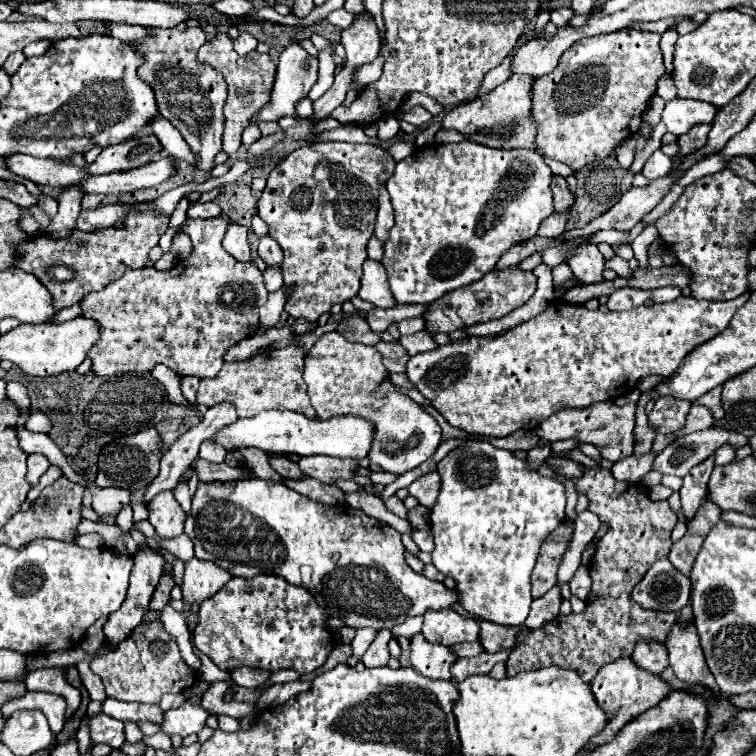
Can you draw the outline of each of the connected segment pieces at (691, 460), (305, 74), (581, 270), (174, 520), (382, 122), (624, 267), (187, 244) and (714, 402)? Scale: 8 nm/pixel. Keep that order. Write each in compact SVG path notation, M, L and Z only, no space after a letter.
M710 427L698 433L678 437L662 453L658 453L654 469L660 473L684 477L694 465L702 463L706 457L716 453L716 449L724 443L730 443L734 447L744 447L748 445L748 437L720 427Z
M290 43L278 61L276 83L272 89L272 101L254 117L252 123L278 121L284 115L296 113L296 103L308 97L308 91L318 77L318 59L310 57L300 43Z
M584 245L568 261L570 269L582 283L600 283L604 271L604 257L596 245Z
M164 491L158 497L154 497L148 503L148 511L150 511L148 521L152 523L158 537L172 539L184 533L186 513L180 509L180 505L176 505L172 491Z
M388 115L388 117L378 120L377 126L377 137L383 141L393 138L400 131L399 123L392 115Z
M615 256L610 260L606 260L605 267L614 270L618 276L621 277L630 277L632 273L628 262L618 256Z
M176 233L174 239L172 239L172 249L170 253L176 257L176 259L186 259L192 251L192 241L186 233Z
M720 385L712 391L708 391L700 401L696 401L696 403L700 403L700 405L704 405L704 407L708 407L710 411L712 411L712 415L714 415L714 419L722 419L724 417L724 409L722 409L721 403L721 393L722 393L723 385Z

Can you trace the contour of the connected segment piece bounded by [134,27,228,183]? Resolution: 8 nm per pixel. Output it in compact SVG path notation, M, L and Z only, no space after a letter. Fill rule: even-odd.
M188 27L186 31L152 29L152 37L148 37L148 41L140 41L140 45L134 45L144 53L146 61L140 67L140 77L154 89L160 115L182 133L192 153L198 155L198 163L194 167L194 183L204 183L212 177L210 173L214 169L214 159L222 151L222 107L228 97L224 75L196 59L198 49L206 41L208 37L202 27Z

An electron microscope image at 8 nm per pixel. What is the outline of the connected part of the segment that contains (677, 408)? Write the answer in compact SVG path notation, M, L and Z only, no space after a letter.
M662 397L660 401L656 401L654 411L648 415L648 423L656 429L656 433L662 433L662 435L676 433L684 427L688 411L690 411L688 401L676 401L674 397Z

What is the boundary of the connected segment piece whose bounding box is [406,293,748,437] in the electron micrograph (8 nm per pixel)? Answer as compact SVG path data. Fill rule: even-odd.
M748 293L732 301L698 301L680 295L670 303L654 303L650 307L640 305L622 313L602 313L556 299L538 317L510 329L506 335L468 337L410 357L406 377L452 427L458 427L468 435L508 437L518 429L536 429L556 411L614 401L632 391L646 375L672 377L680 361L698 345L720 335L746 301Z

